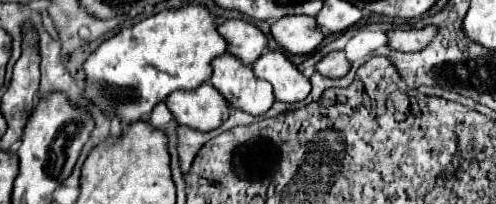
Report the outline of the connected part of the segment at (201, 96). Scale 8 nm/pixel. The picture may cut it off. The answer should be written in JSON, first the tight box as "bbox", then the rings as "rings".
{"bbox":[165,83,229,131],"rings":[[[209,83],[195,91],[175,91],[165,99],[165,105],[179,125],[195,131],[213,131],[229,117],[229,105]]]}

